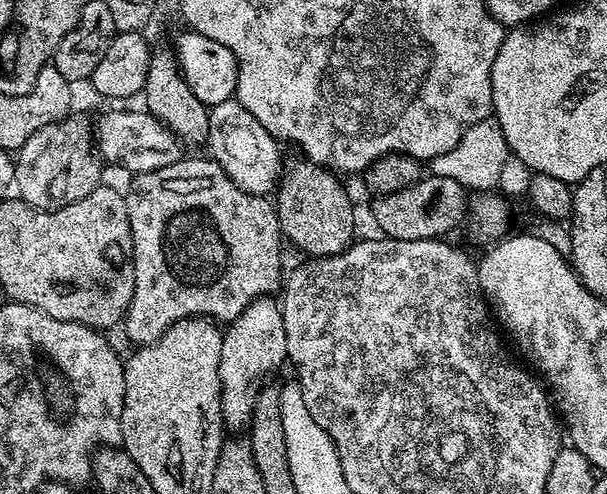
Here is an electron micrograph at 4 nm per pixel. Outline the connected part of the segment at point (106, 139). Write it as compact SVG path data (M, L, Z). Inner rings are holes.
M120 109L117 113L108 113L99 122L98 120L94 125L94 145L98 150L99 156L105 162L108 161L112 165L117 165L120 169L125 169L128 175L135 175L137 173L149 173L155 169L166 167L170 163L181 160L182 150L181 142L177 136L171 132L159 121L152 113L136 109Z

